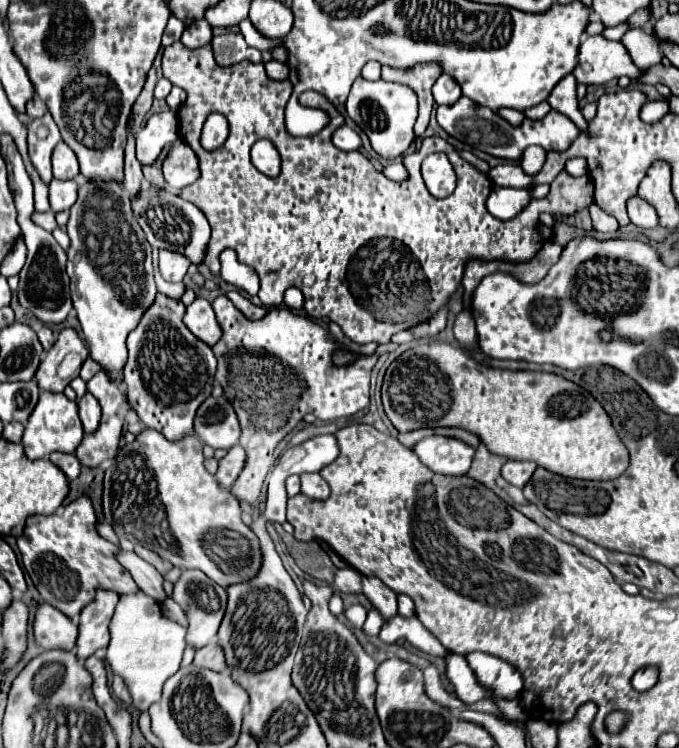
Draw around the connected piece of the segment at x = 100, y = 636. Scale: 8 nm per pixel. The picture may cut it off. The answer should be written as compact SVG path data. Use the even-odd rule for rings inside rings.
M97 589L95 601L87 605L81 611L81 623L79 623L79 637L75 655L77 659L87 659L97 649L109 645L109 623L115 613L115 605L119 601L117 593L111 593L107 589Z

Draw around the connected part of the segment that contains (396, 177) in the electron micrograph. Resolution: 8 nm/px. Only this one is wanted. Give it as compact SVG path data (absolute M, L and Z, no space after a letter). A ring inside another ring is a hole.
M391 163L391 165L387 165L387 167L383 169L383 175L389 177L389 179L393 179L393 181L403 181L403 179L407 179L407 171L405 171L405 167L403 167L401 163Z

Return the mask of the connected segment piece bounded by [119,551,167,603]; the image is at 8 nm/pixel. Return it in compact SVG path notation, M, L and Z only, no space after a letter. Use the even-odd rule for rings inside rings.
M119 551L119 563L123 563L125 569L133 575L137 587L143 593L147 593L155 601L163 603L163 599L167 597L165 591L163 591L163 577L157 573L157 569L153 565L143 561L133 551Z

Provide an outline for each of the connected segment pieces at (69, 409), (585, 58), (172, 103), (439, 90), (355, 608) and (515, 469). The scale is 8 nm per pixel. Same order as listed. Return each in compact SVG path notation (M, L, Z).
M43 391L39 397L37 407L29 415L29 421L25 425L23 441L21 445L25 447L25 455L29 459L43 459L51 451L61 451L61 453L75 453L83 439L83 427L77 411L77 403L67 399L63 393L47 393Z
M589 35L579 49L579 65L573 75L579 83L601 85L615 77L627 75L639 83L643 69L639 69L621 41L609 41L603 35Z
M173 87L171 89L171 93L167 95L167 103L169 103L169 107L175 111L175 109L179 109L179 103L183 103L187 99L187 93L181 89L181 87Z
M441 75L433 85L433 97L437 105L449 105L455 103L461 97L459 83L451 79L451 75Z
M351 605L351 607L345 611L345 617L347 617L355 627L363 627L365 617L367 617L367 609L365 609L363 605Z
M509 459L509 461L503 465L501 475L503 475L511 485L523 487L523 485L531 479L535 467L537 467L537 465L531 463L531 461L513 461L513 459Z

